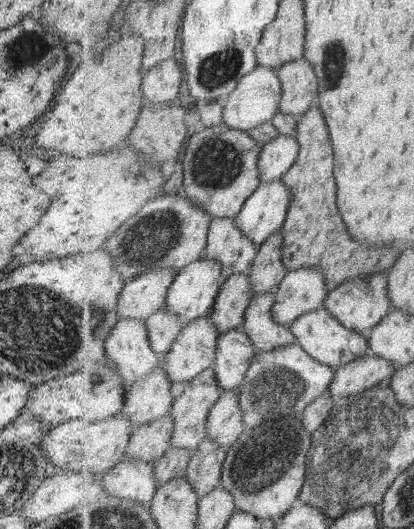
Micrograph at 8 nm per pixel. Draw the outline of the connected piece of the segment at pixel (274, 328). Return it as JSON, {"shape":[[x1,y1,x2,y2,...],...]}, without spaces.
{"shape":[[275,291,252,297,250,307,246,310,245,322,241,329,251,338,253,346,262,351,288,347,297,343,290,325,279,324,273,320,272,310,276,303]]}

